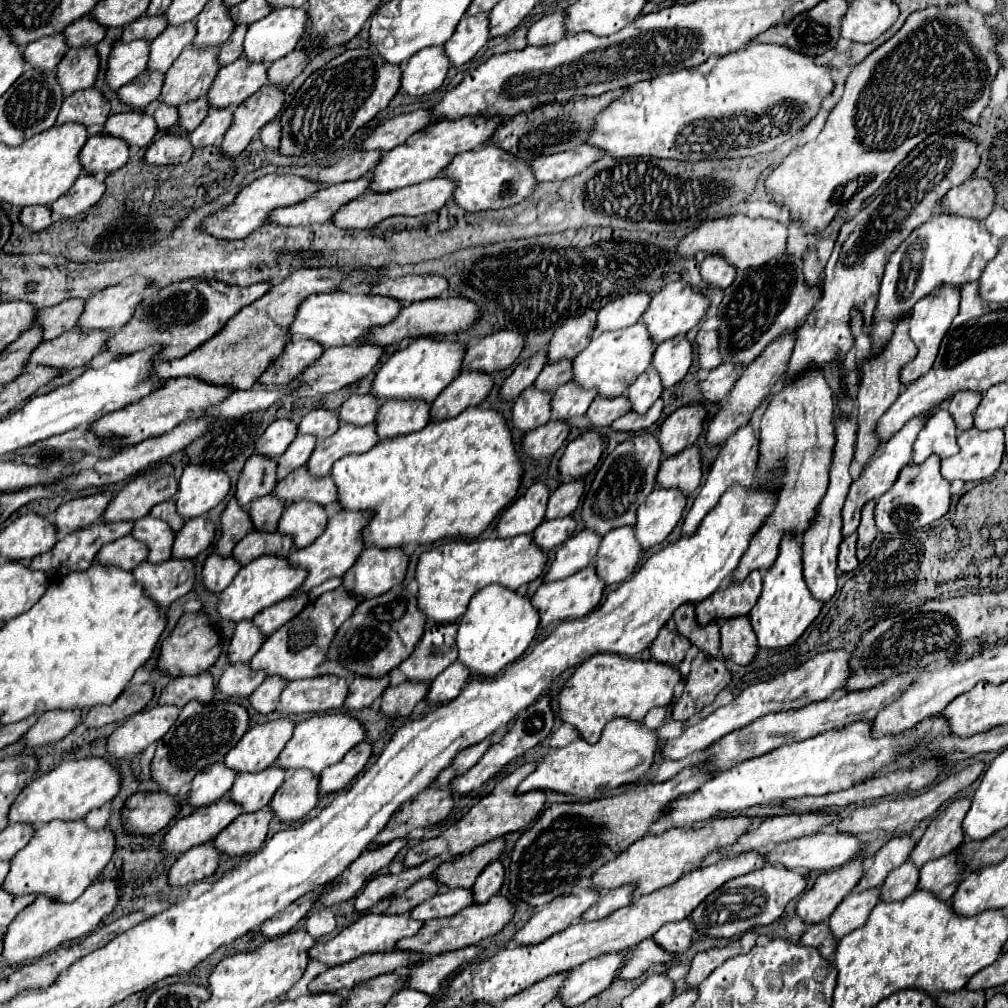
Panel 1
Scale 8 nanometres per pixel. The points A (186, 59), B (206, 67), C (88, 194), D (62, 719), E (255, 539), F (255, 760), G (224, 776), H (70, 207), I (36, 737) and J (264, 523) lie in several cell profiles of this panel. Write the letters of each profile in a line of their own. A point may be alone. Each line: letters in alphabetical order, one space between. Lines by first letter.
A B
C H
D I
E
F
G
J

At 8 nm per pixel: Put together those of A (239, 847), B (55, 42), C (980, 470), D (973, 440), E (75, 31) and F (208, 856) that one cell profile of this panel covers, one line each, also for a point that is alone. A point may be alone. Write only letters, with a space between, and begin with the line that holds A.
A
B
C D
E
F

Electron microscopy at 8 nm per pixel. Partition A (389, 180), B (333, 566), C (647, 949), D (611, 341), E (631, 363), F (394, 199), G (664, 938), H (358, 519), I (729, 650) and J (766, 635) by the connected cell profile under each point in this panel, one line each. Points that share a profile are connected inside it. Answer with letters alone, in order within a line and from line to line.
A
B H
C
D E
F
G
I
J

